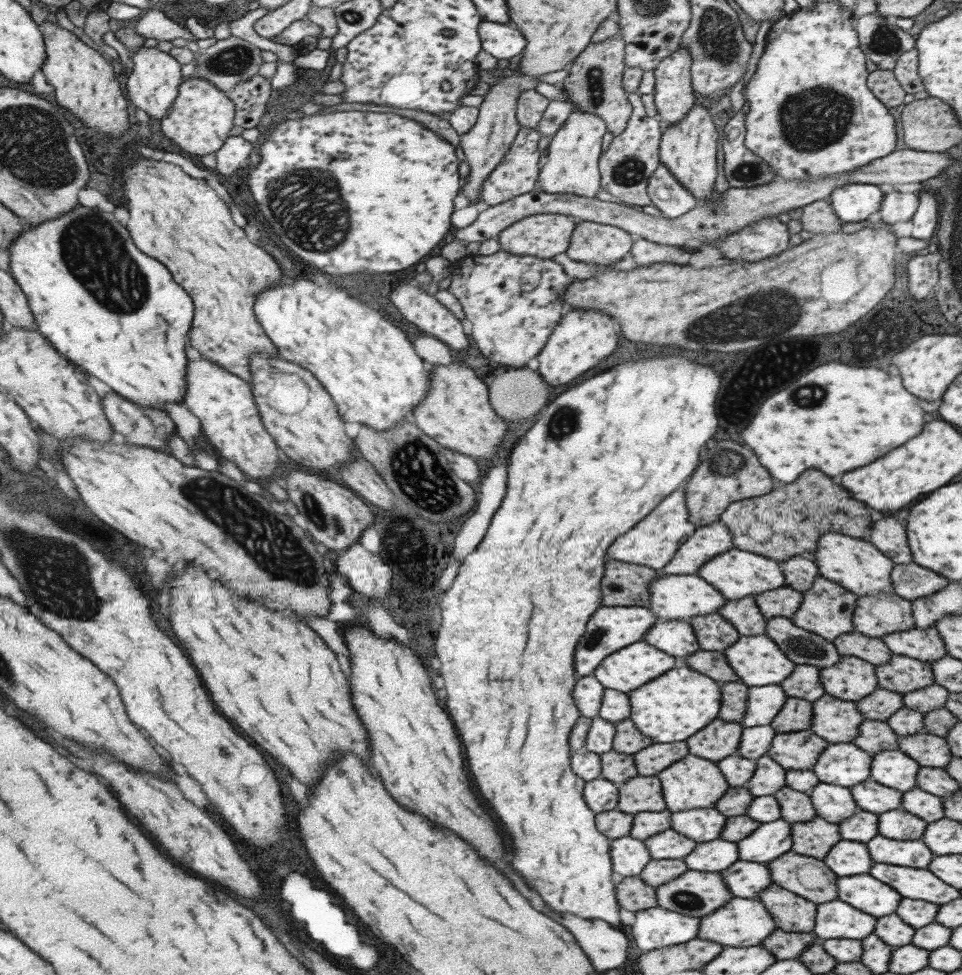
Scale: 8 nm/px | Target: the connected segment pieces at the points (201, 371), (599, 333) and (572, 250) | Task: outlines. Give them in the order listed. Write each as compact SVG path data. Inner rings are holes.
M201 355L193 360L189 356L186 358L185 397L182 403L198 419L211 446L225 460L237 465L246 476L262 479L271 476L279 462L277 446L261 425L250 385Z
M565 310L547 337L545 345L537 353L537 372L551 386L577 382L583 378L583 374L587 374L589 368L593 368L599 360L615 350L617 328L619 326L609 316L597 310Z
M582 221L573 227L565 254L579 262L611 265L630 251L633 239L614 226Z

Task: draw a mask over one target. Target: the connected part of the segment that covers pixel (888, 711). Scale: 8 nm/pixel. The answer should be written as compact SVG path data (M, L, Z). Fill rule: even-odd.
M877 687L873 693L855 701L856 710L865 718L885 721L903 705L902 695Z

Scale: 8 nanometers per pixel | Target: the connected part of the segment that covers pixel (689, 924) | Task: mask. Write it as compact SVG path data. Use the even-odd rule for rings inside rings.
M659 906L635 911L628 932L641 953L695 938L699 920Z

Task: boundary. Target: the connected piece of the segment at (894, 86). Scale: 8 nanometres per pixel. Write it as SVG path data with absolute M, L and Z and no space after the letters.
M875 69L873 72L869 72L866 85L885 108L891 108L903 102L905 92L896 82L891 70Z

